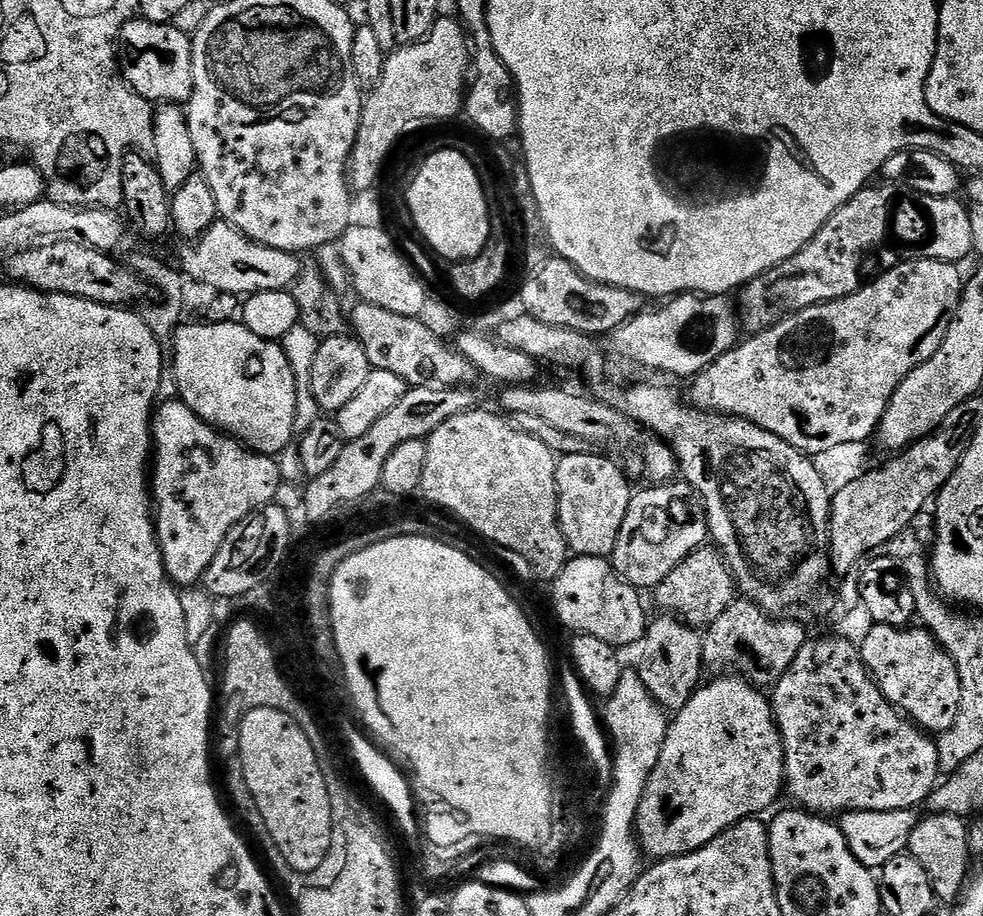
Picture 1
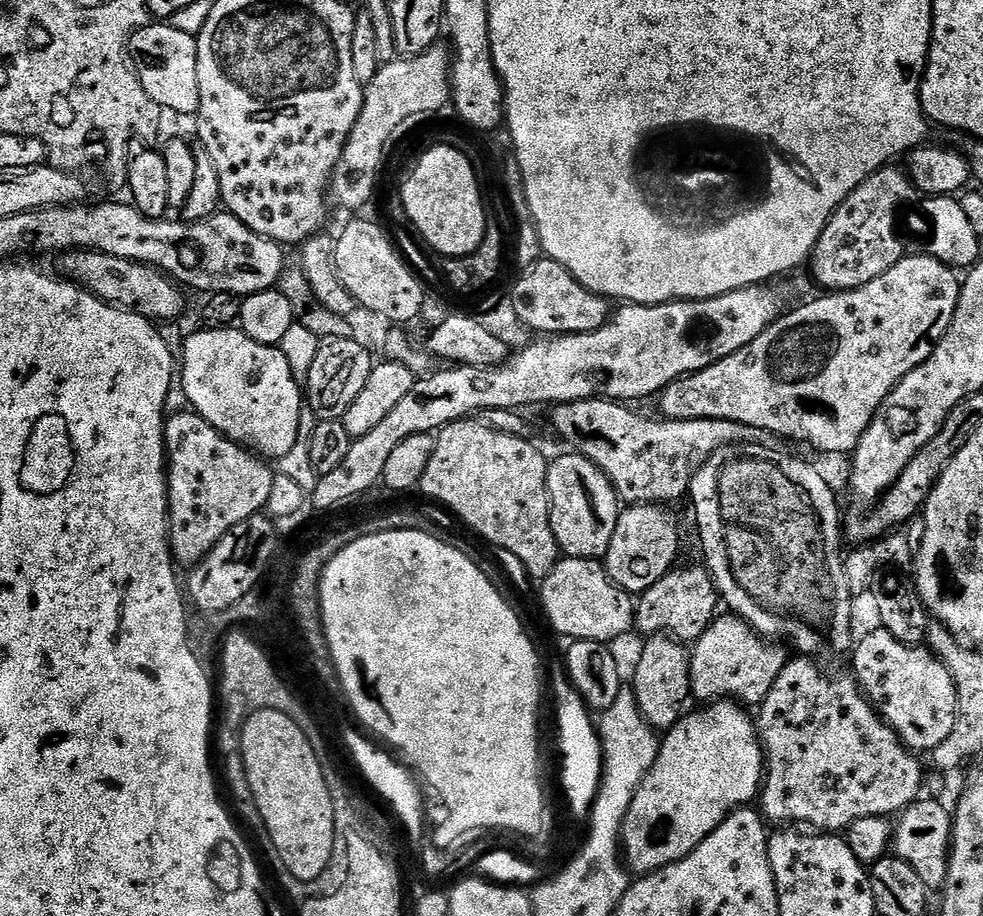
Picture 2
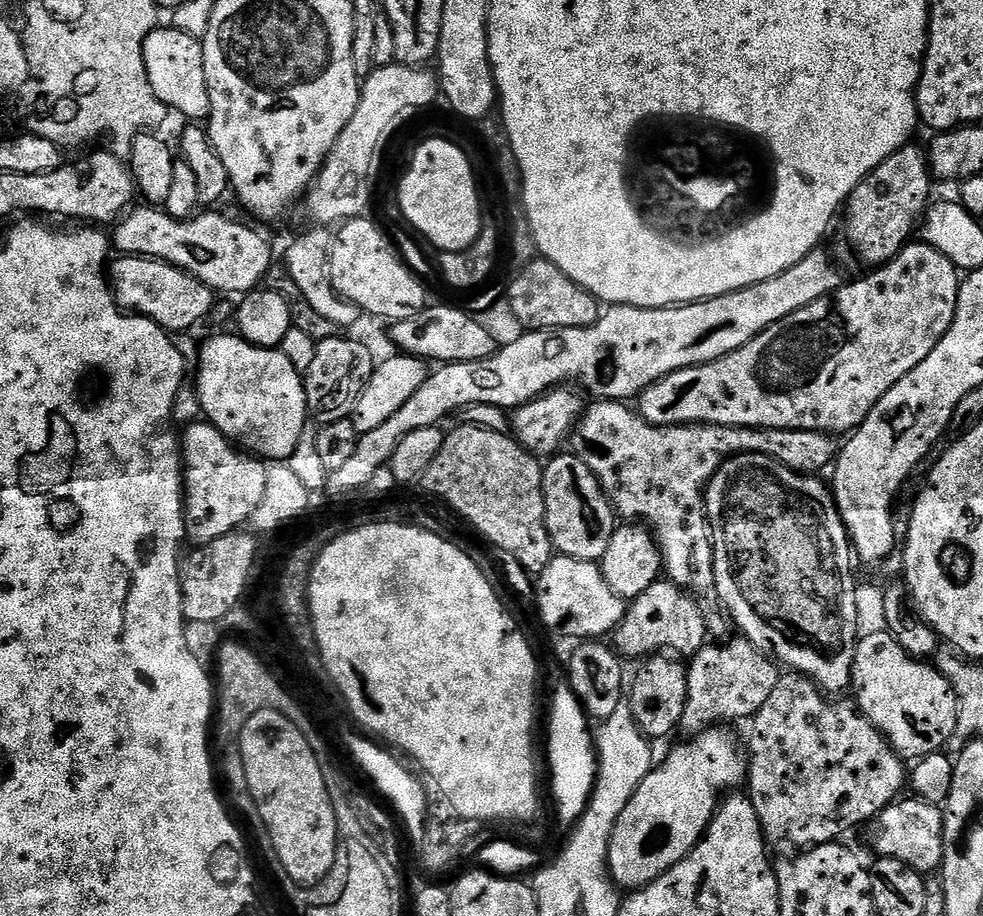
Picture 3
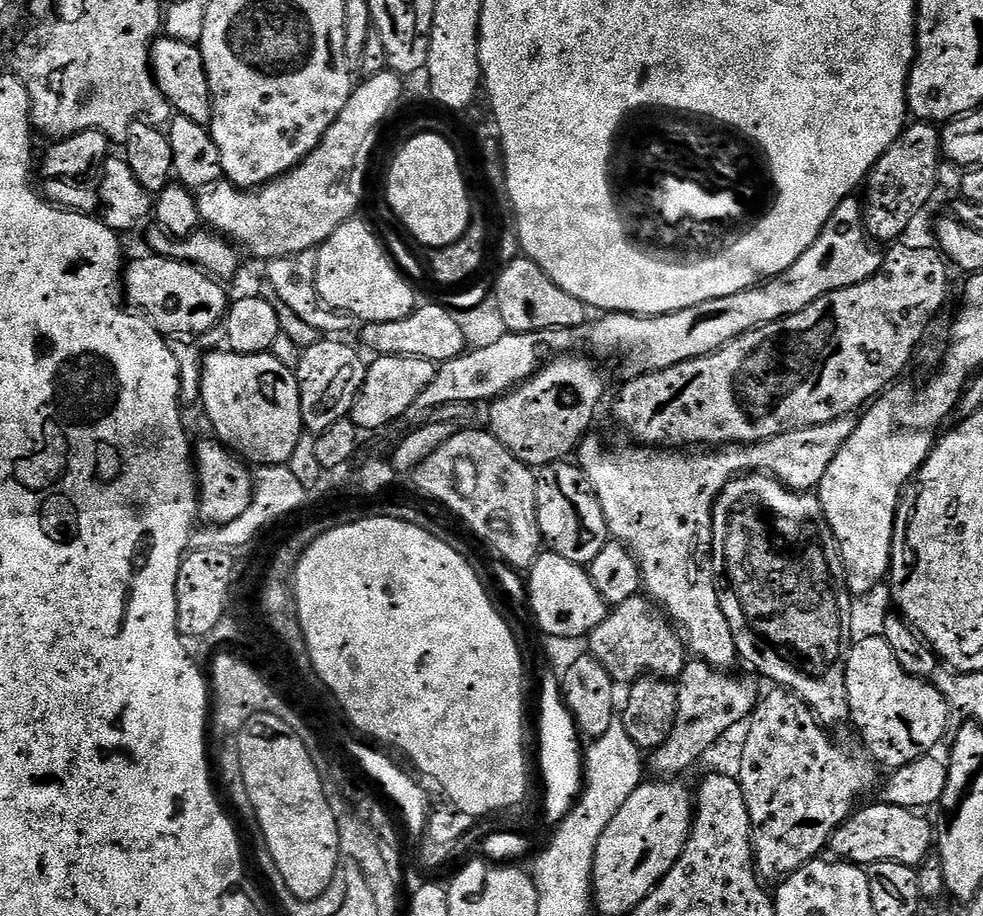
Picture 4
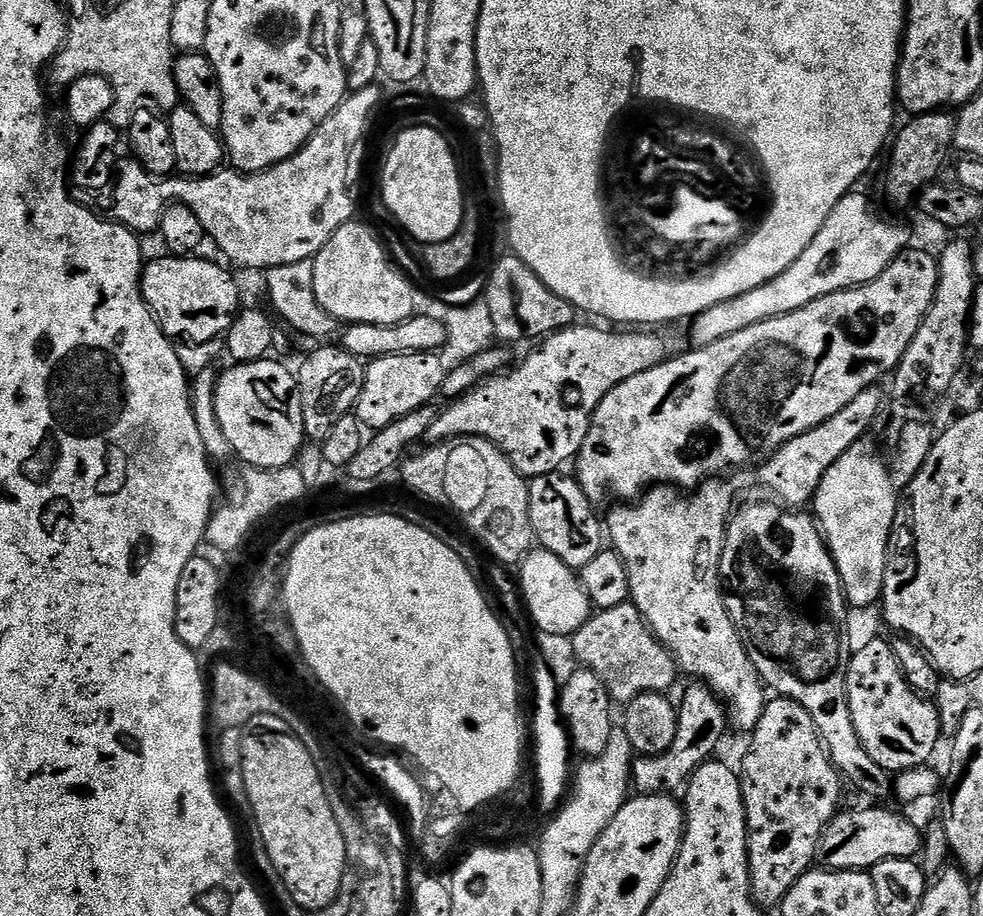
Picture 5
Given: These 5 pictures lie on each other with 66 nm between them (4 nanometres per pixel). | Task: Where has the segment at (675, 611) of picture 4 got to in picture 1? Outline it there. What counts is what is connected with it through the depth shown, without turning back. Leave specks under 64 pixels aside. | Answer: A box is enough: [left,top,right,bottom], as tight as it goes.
[500,386,678,485]

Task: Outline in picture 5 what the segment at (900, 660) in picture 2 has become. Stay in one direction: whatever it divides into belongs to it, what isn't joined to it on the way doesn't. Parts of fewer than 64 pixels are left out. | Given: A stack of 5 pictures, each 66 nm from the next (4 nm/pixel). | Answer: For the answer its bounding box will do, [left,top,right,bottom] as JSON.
[844,638,942,774]

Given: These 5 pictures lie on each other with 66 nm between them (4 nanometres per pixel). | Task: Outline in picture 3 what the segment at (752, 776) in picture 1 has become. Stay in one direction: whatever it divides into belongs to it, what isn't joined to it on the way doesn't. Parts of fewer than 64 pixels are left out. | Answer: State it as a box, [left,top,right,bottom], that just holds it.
[606,726,745,890]

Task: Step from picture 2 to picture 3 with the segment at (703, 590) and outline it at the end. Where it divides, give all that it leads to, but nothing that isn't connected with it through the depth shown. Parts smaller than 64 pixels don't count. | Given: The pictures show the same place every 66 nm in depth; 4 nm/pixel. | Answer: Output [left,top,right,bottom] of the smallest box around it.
[614,578,706,658]

